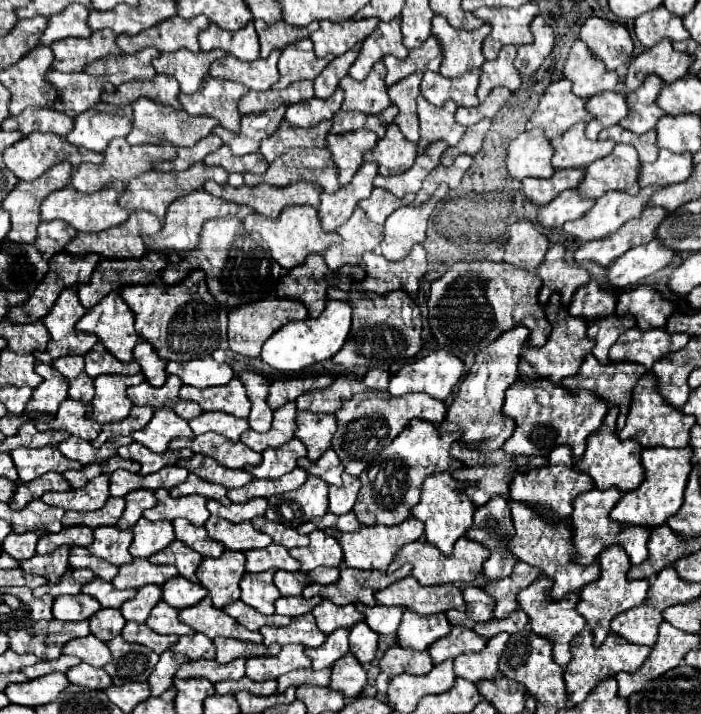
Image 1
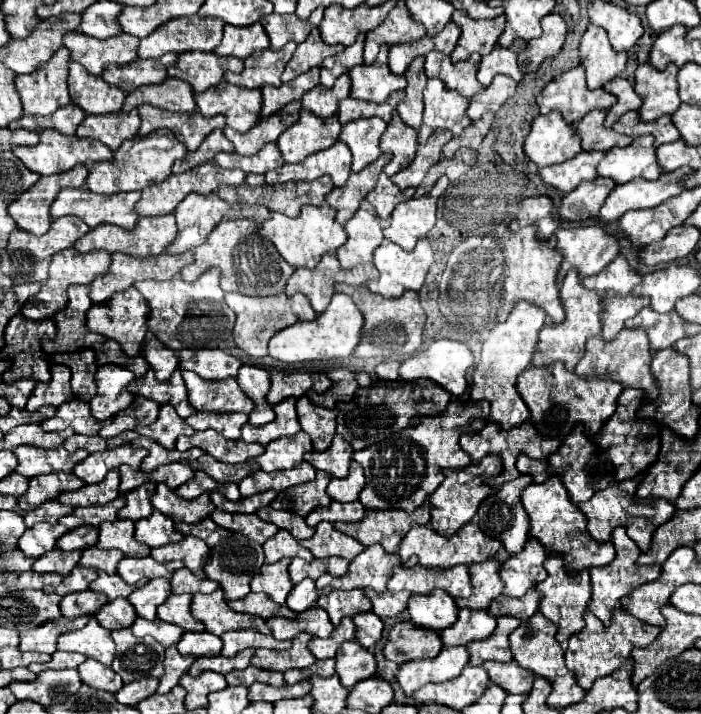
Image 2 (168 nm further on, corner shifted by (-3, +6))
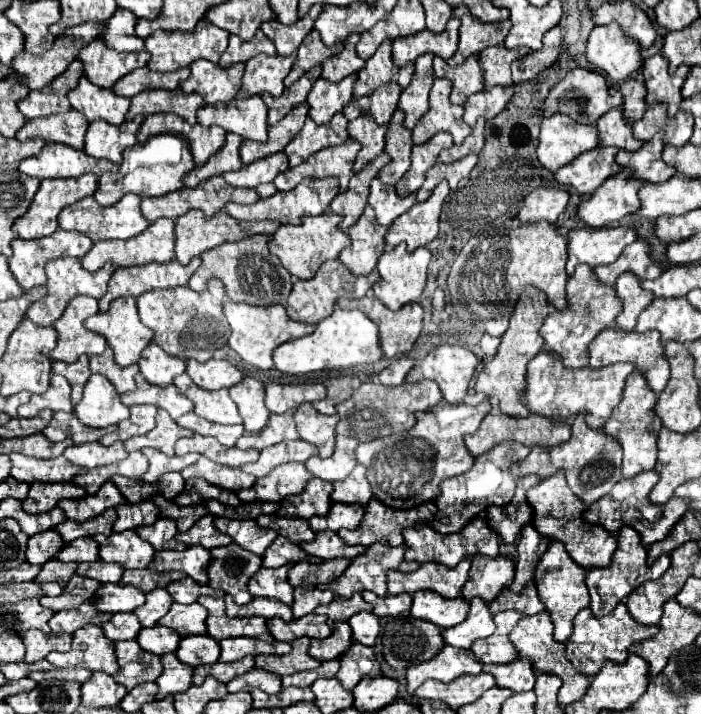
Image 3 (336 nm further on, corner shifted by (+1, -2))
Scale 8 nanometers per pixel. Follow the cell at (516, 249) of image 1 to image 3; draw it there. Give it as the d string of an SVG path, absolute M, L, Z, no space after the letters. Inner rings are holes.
M539 186L527 194L523 208L519 212L519 222L557 222L559 214L565 212L569 202L569 192L557 186Z

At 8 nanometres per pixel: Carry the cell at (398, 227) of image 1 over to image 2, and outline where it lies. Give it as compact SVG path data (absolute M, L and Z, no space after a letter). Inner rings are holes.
M441 178L427 196L411 198L401 204L391 214L391 226L383 230L385 238L399 244L403 250L413 250L415 242L423 238L435 226L437 198L449 186L447 178Z

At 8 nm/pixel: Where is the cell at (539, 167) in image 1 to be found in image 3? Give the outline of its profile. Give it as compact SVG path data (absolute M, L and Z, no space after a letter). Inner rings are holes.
M555 114L543 120L537 156L539 162L557 172L579 154L599 146L599 134L595 126L581 126L565 114Z

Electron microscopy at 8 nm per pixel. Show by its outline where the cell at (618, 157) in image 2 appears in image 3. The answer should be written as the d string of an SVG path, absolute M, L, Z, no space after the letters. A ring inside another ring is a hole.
M659 132L649 142L645 142L641 146L641 150L637 150L637 152L619 150L617 162L623 168L633 168L641 180L665 182L675 174L675 170L673 170L673 166L663 162L663 158L661 158L663 148L665 148L665 138Z

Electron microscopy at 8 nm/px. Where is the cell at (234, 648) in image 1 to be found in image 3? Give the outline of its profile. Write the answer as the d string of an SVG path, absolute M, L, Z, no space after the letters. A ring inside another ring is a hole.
M227 638L221 640L221 662L235 662L247 654L275 654L275 646L261 642L257 638Z

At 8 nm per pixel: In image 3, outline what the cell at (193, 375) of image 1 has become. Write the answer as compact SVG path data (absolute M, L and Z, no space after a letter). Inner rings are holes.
M187 360L187 374L189 378L203 390L219 390L219 388L231 388L233 384L241 382L245 374L233 366L227 360Z

